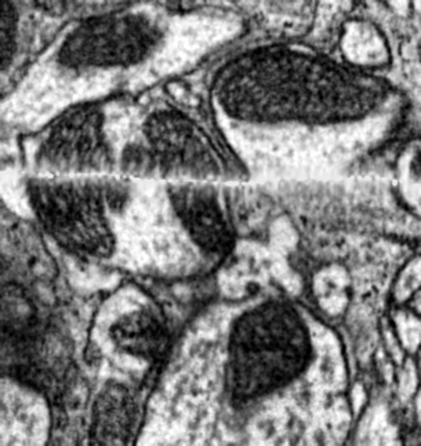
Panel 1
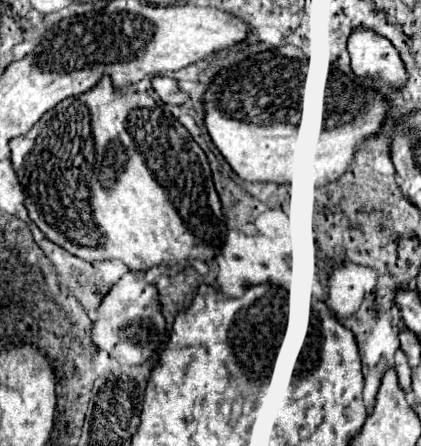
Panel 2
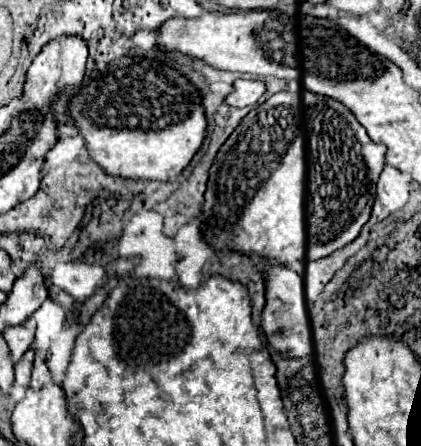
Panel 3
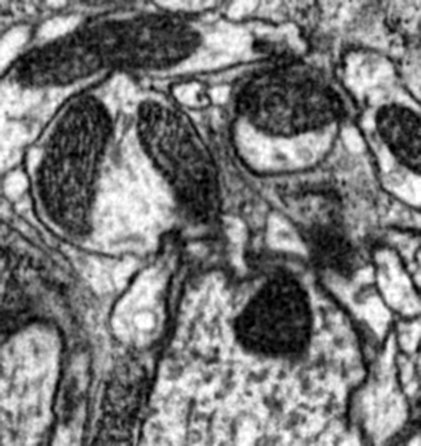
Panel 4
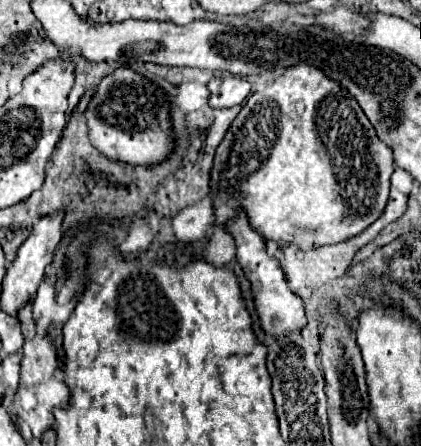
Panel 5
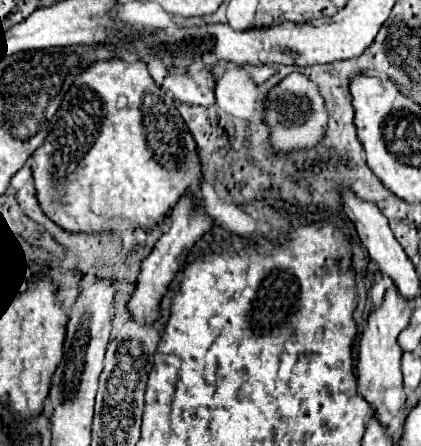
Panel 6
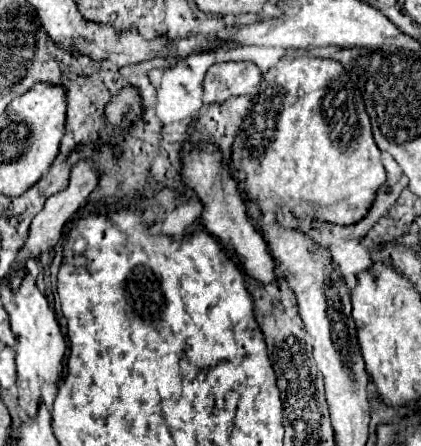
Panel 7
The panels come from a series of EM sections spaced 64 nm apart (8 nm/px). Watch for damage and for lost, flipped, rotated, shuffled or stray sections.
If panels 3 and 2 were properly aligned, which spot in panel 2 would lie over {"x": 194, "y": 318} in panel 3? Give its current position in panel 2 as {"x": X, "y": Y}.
{"x": 227, "y": 317}

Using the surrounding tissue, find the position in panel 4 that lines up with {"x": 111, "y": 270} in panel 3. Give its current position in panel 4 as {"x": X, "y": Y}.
{"x": 315, "y": 271}

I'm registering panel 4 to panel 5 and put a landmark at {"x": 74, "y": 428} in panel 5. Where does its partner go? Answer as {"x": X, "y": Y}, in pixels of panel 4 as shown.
{"x": 346, "y": 428}

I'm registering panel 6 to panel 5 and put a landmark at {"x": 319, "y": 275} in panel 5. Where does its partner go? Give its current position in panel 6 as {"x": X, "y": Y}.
{"x": 101, "y": 275}

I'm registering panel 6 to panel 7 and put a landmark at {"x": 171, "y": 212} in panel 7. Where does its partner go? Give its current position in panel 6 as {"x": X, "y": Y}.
{"x": 249, "y": 212}

